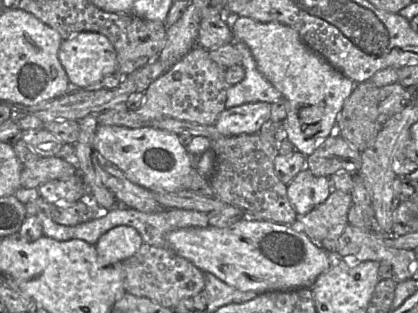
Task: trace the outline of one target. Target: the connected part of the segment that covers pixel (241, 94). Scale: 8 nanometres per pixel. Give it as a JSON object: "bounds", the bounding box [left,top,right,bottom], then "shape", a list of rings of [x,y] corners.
{"bounds":[225,40,282,109],"shape":[[[233,40],[233,45],[242,56],[245,77],[241,82],[229,87],[225,107],[229,109],[254,102],[272,104],[282,99],[281,92],[258,71],[249,47],[240,40]]]}

